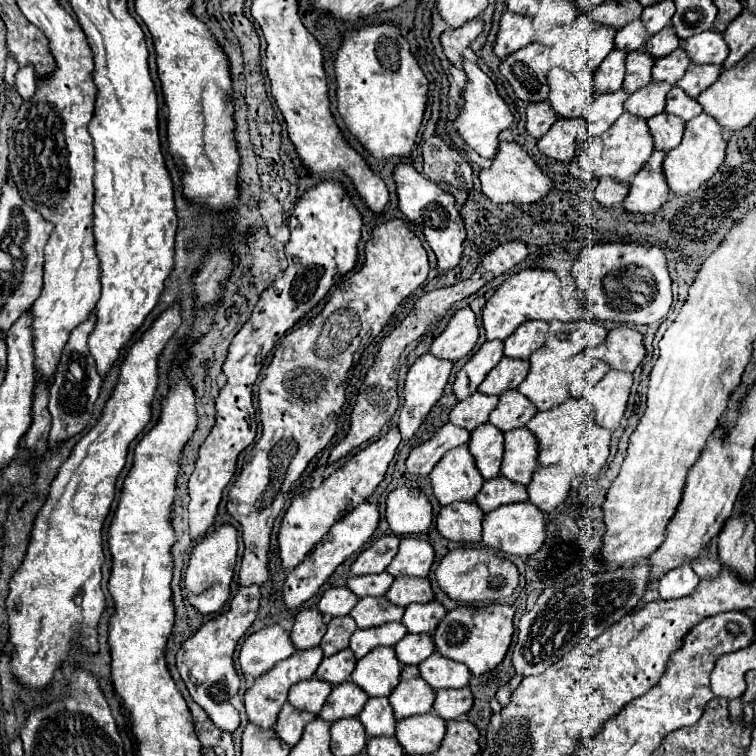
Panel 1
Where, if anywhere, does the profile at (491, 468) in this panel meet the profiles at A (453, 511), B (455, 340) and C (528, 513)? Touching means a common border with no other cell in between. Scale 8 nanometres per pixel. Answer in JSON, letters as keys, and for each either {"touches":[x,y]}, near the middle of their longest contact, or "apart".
{"A":"apart","B":"apart","C":"apart"}

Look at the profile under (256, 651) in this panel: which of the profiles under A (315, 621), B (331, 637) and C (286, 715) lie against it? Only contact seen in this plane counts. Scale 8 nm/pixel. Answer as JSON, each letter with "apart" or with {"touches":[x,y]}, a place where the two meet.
{"A":{"touches":[292,641]},"B":"apart","C":"apart"}

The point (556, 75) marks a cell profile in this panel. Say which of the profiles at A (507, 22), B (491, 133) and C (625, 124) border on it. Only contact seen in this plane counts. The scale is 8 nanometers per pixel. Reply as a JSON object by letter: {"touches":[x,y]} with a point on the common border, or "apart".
{"A":"apart","B":"apart","C":"apart"}

